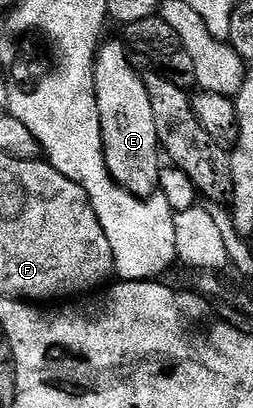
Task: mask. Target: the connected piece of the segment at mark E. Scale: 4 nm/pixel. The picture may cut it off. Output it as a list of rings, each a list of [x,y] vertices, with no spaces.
[[[118,38],[109,39],[95,53],[95,96],[97,113],[101,117],[105,161],[111,178],[126,191],[140,197],[150,197],[160,190],[161,170],[161,148],[151,94],[147,92],[146,78],[142,74],[139,76],[131,64],[133,59],[127,44]]]

